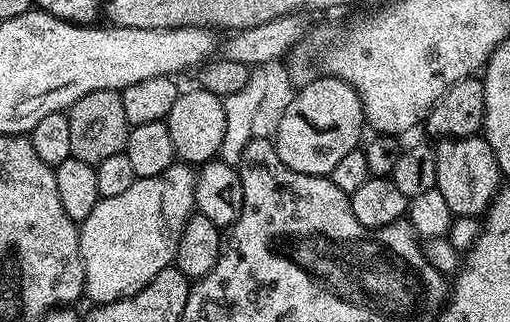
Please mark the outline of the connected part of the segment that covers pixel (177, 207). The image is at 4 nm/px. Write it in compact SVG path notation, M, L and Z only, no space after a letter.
M187 163L173 164L161 171L161 175L136 177L133 187L129 187L122 195L100 197L93 211L89 211L87 218L79 225L79 250L86 300L95 301L91 303L101 306L137 295L139 289L144 289L161 270L174 262L181 231L194 209L195 173Z

